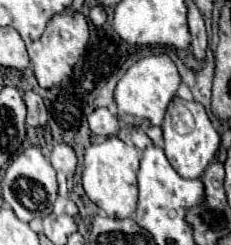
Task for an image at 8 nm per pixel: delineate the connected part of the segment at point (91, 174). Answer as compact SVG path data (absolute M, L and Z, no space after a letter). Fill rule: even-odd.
M106 138L102 144L92 144L84 154L84 172L82 182L88 198L102 208L108 216L120 220L130 218L136 212L138 188L136 172L140 168L140 152L132 144L124 144L120 138Z

